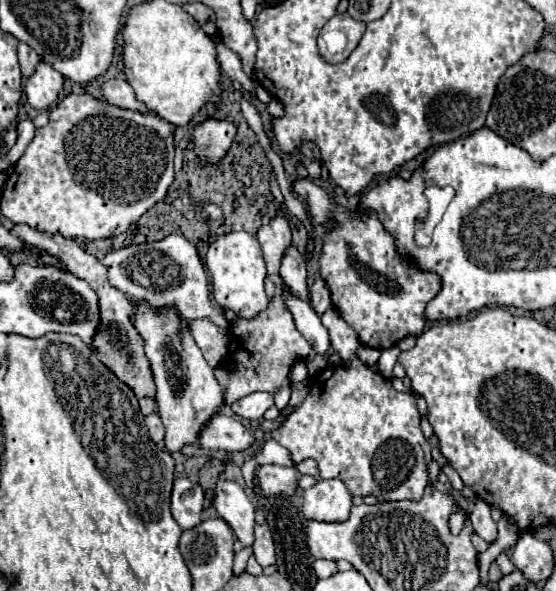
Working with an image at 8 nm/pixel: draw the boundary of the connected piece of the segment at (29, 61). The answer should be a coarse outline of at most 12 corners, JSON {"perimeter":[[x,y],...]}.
{"perimeter":[[18,43],[18,59],[24,77],[30,77],[38,53],[28,43]]}

